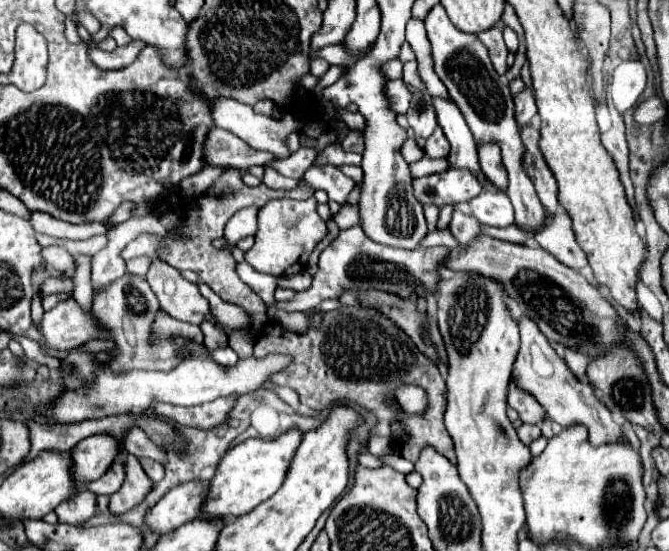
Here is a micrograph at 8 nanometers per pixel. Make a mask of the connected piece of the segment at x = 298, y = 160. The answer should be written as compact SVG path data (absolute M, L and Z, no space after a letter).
M298 149L296 153L292 153L292 157L288 159L278 159L274 163L270 163L272 167L276 167L282 175L294 177L294 179L302 179L304 171L312 165L316 153L312 149Z

